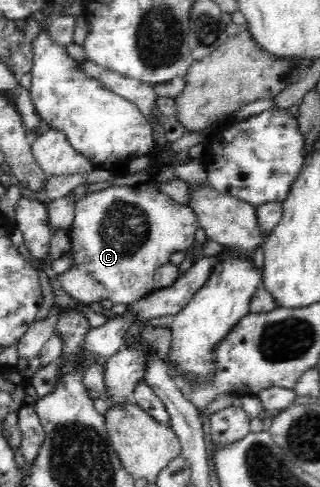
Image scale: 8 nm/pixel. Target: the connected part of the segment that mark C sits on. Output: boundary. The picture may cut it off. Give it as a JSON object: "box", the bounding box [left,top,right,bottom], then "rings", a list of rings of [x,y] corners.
{"box":[56,183,199,305],"rings":[[[154,183],[148,184],[136,184],[135,186],[115,186],[98,190],[98,192],[88,193],[83,196],[75,204],[75,215],[74,215],[74,224],[69,228],[69,237],[72,247],[72,254],[74,256],[74,264],[68,272],[64,272],[56,276],[62,290],[69,294],[72,298],[76,298],[79,302],[84,302],[89,305],[92,302],[100,302],[102,299],[110,300],[113,304],[132,304],[137,300],[144,298],[146,295],[153,293],[156,288],[154,286],[154,274],[160,266],[170,263],[170,256],[174,252],[184,252],[193,246],[194,234],[196,228],[198,228],[199,221],[198,216],[195,216],[195,213],[192,212],[192,209],[186,205],[174,203],[172,199],[166,197],[166,194],[162,193]]]}

